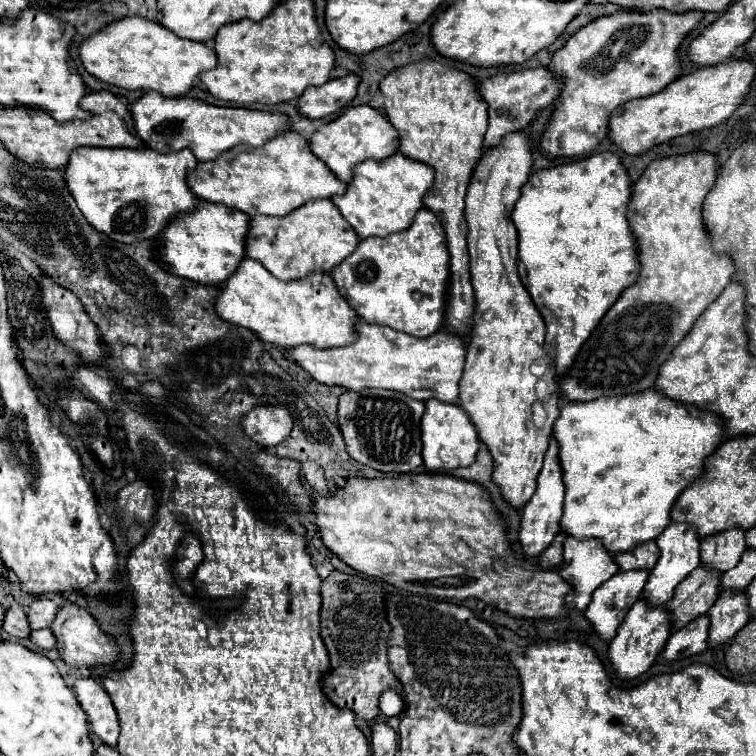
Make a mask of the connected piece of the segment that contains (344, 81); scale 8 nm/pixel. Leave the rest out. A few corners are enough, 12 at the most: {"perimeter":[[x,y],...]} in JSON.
{"perimeter":[[349,73],[297,99],[307,119],[343,109],[357,93],[359,77]]}

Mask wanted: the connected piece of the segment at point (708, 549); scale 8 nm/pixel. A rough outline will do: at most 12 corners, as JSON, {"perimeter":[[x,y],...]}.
{"perimeter":[[729,529],[701,541],[701,565],[733,569],[745,531]]}

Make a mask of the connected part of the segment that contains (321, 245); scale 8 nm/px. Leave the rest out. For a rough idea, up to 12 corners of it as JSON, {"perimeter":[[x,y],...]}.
{"perimeter":[[331,199],[249,217],[245,257],[283,281],[359,245]]}

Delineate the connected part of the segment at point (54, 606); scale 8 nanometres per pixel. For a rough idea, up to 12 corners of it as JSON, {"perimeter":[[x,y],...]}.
{"perimeter":[[35,599],[27,609],[31,629],[53,625],[57,601]]}

